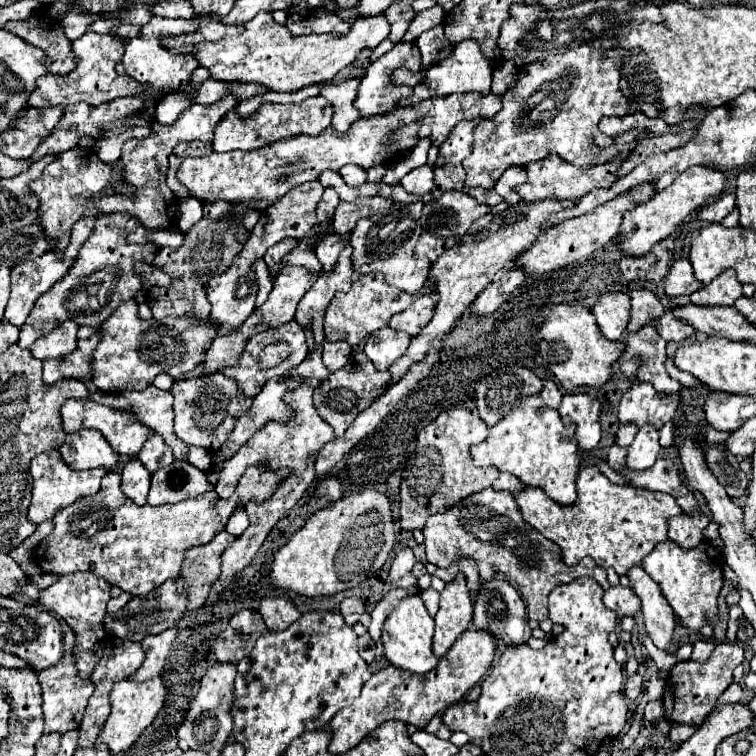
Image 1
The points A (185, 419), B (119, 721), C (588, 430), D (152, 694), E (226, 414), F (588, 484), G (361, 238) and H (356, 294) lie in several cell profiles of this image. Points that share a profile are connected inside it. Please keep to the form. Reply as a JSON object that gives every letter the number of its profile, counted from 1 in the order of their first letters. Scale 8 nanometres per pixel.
{"A":1,"B":2,"C":3,"D":2,"E":1,"F":4,"G":5,"H":6}

